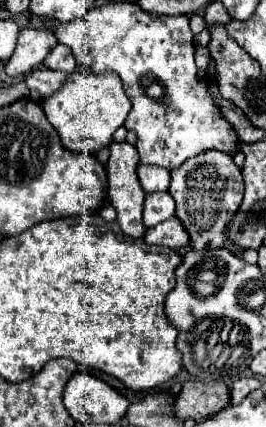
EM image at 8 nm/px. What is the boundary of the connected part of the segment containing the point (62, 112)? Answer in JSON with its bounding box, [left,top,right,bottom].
[43,74,131,154]

